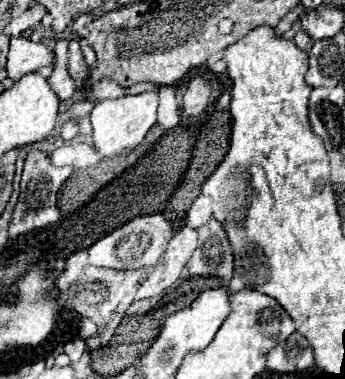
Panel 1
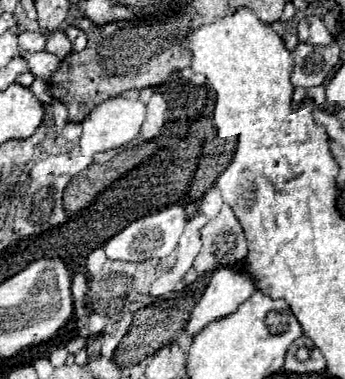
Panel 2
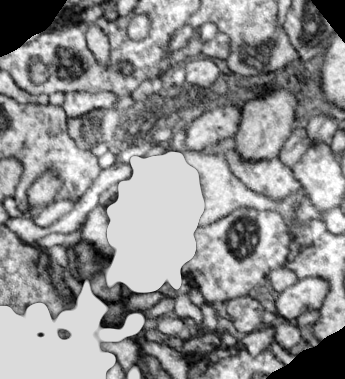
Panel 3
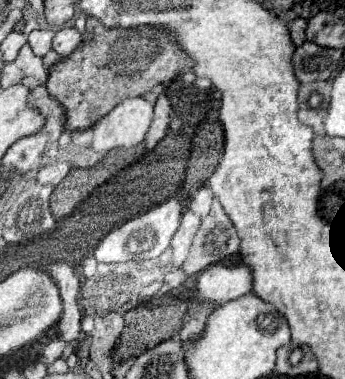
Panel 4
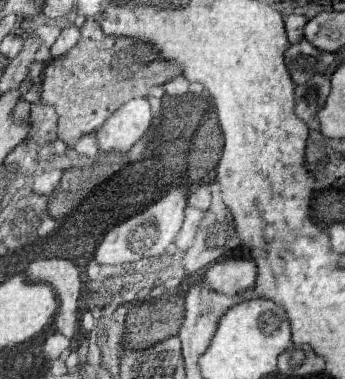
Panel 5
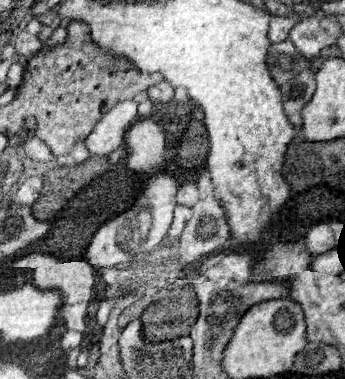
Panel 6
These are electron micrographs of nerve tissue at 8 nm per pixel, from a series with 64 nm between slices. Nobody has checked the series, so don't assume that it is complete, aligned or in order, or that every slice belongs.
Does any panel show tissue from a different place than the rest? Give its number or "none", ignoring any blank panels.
3

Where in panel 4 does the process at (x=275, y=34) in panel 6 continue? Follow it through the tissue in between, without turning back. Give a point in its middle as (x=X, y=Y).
(x=297, y=29)

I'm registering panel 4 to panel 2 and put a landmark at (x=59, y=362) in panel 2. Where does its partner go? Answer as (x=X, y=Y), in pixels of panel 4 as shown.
(x=49, y=364)

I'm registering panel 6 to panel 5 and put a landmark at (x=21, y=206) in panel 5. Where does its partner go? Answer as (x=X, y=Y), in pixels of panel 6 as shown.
(x=9, y=207)

